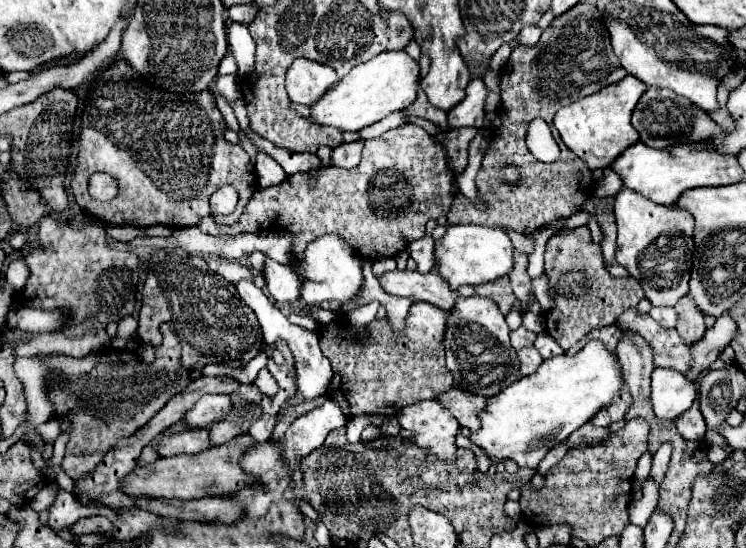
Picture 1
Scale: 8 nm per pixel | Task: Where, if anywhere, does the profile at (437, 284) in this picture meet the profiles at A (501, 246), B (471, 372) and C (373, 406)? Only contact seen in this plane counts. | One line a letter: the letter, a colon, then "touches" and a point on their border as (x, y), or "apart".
A: touches (445, 281)
B: touches (453, 304)
C: touches (433, 304)

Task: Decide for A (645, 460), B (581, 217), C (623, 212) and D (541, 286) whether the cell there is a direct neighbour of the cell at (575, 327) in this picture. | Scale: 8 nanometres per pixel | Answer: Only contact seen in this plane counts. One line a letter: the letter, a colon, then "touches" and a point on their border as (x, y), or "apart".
A: apart
B: touches (575, 228)
C: touches (640, 284)
D: touches (549, 292)

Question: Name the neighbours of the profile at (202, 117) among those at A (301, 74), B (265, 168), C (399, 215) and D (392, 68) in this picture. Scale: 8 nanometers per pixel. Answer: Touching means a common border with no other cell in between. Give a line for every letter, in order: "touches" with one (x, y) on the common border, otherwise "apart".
A: apart
B: touches (256, 176)
C: touches (236, 221)
D: apart

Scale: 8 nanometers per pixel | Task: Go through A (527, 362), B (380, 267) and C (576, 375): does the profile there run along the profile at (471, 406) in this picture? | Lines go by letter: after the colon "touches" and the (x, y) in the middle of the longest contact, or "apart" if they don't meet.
A: apart
B: apart
C: touches (478, 417)

